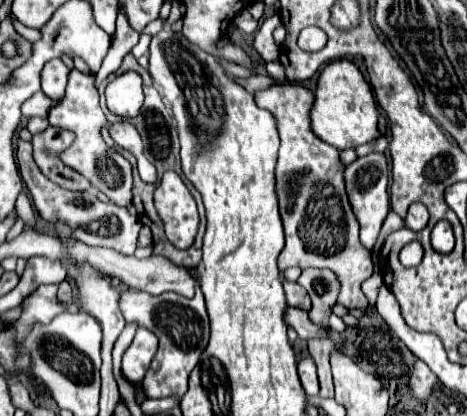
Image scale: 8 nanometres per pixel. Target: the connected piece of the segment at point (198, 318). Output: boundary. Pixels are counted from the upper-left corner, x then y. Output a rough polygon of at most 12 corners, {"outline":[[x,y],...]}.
{"outline":[[125,290],[129,322],[159,338],[147,398],[183,396],[209,342],[203,292]]}

